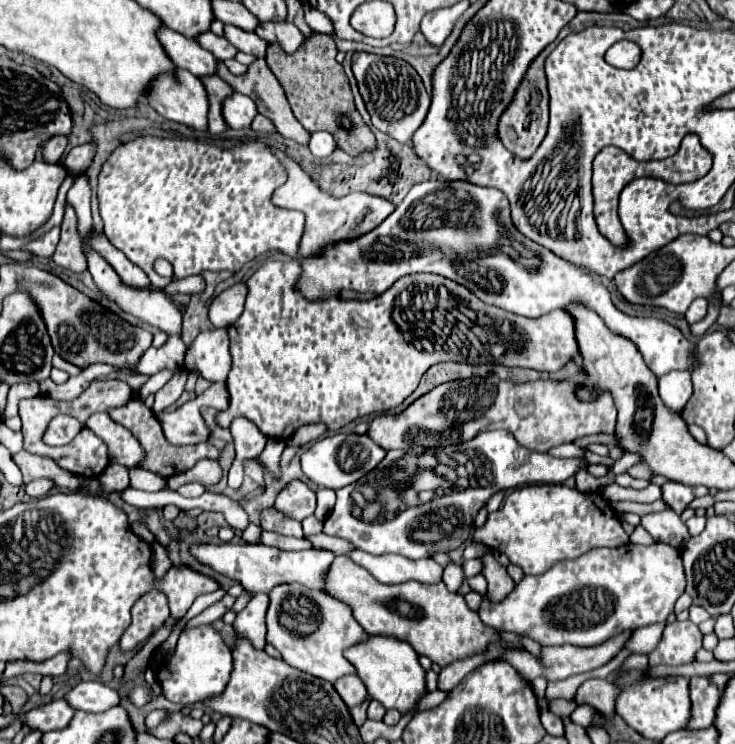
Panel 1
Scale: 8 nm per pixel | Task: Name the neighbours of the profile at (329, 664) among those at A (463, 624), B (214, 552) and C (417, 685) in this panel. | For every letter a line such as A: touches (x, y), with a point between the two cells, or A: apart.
A: touches (351, 610)
B: touches (316, 589)
C: touches (347, 658)

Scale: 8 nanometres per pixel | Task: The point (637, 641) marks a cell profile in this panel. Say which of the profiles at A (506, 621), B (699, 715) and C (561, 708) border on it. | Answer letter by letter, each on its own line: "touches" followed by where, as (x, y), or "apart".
A: touches (649, 624)
B: apart
C: apart

